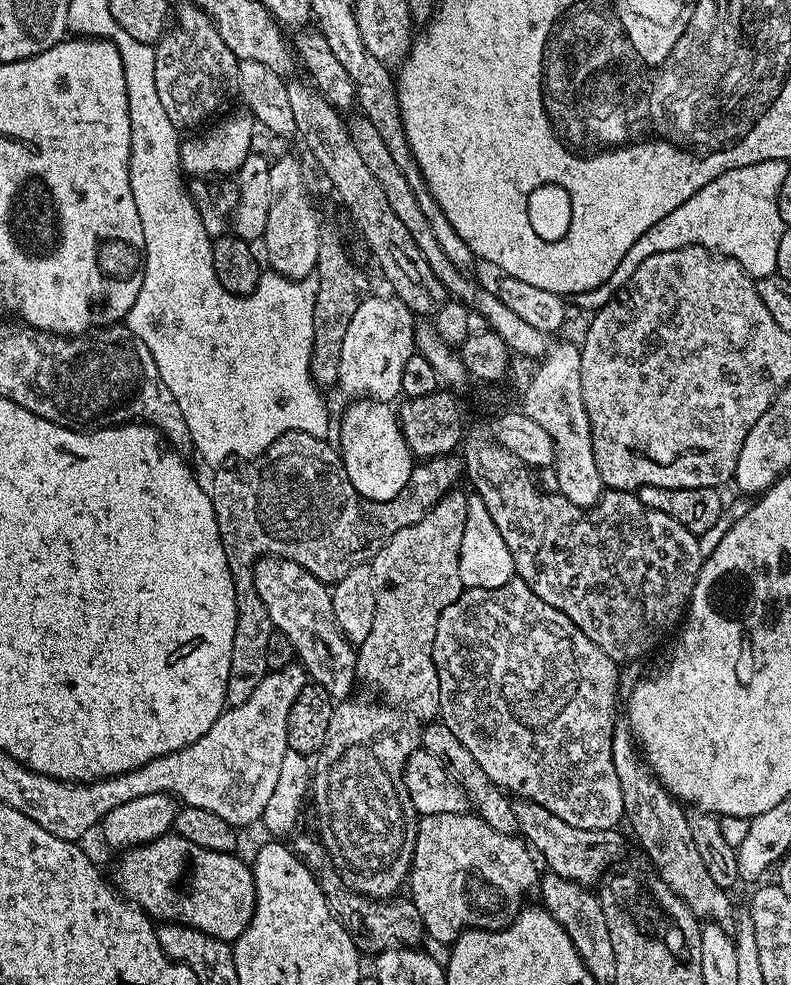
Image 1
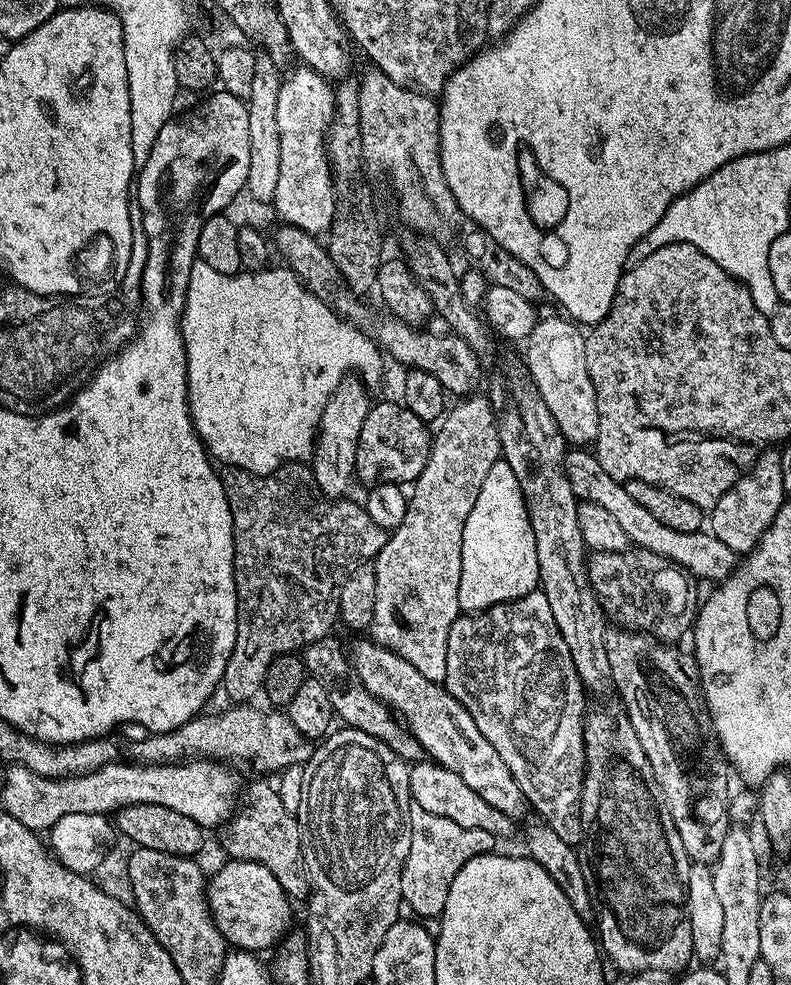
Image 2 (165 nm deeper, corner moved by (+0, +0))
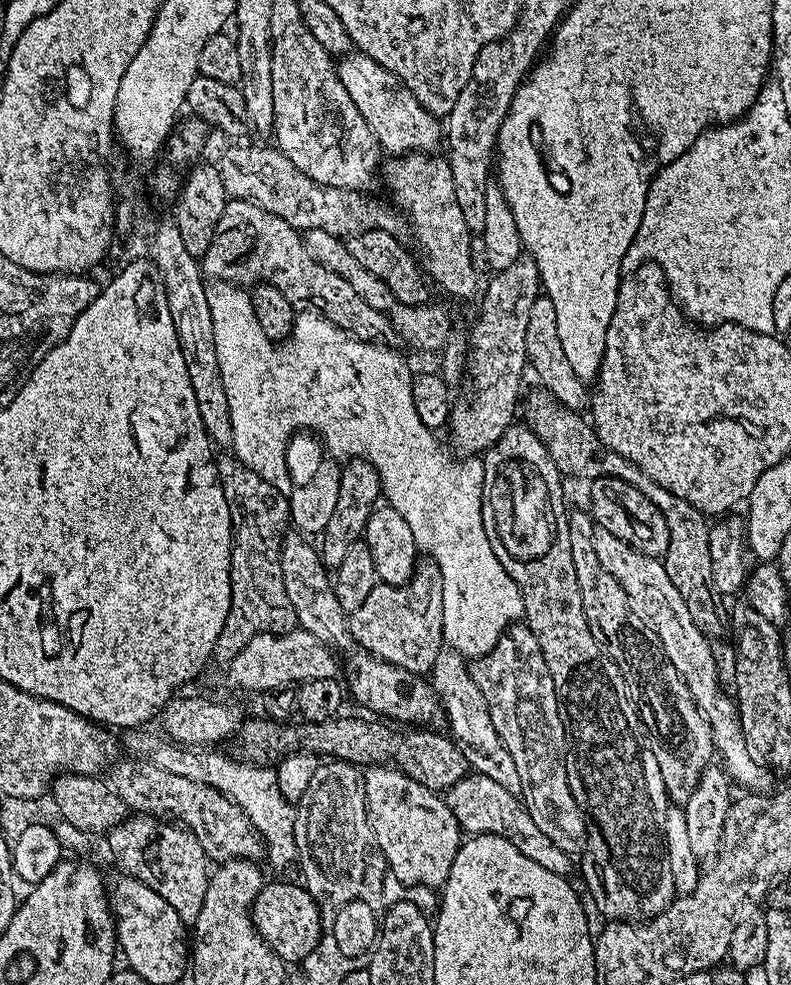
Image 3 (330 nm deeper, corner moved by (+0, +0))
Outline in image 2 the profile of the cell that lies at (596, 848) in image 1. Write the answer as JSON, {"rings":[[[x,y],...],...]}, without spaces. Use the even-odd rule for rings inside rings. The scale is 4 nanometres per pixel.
{"rings":[[[371,638],[358,641],[352,652],[350,648],[350,659],[364,689],[380,697],[399,713],[408,731],[418,738],[425,753],[435,763],[457,772],[462,782],[466,782],[474,794],[479,794],[486,803],[494,806],[494,810],[502,810],[502,814],[510,818],[522,815],[524,808],[526,812],[524,795],[514,774],[510,774],[510,766],[502,762],[502,754],[498,754],[498,750],[486,742],[486,734],[478,730],[466,706],[462,706],[462,702],[458,702],[458,698],[454,698],[443,683],[426,678],[426,674],[418,674],[418,670],[414,670],[406,658],[394,654],[389,648],[383,648]]]}

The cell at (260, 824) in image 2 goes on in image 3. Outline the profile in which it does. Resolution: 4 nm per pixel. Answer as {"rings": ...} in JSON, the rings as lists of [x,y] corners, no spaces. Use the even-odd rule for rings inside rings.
{"rings":[[[133,758],[117,761],[109,771],[108,781],[113,790],[124,802],[129,811],[136,814],[174,819],[183,824],[198,838],[209,861],[226,860],[259,861],[265,855],[266,845],[257,834],[256,828],[248,820],[246,813],[211,787],[156,768],[150,762]],[[260,856],[260,857],[259,857]]]}

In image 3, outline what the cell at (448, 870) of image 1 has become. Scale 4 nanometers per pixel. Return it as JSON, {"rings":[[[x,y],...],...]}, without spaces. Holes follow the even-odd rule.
{"rings":[[[372,766],[363,773],[364,793],[368,821],[376,835],[376,844],[384,856],[384,863],[391,879],[402,882],[405,886],[421,884],[433,890],[443,889],[446,878],[450,874],[450,866],[454,866],[454,858],[462,843],[462,829],[454,818],[447,803],[437,793],[426,786],[414,782],[405,772],[391,766]]]}

